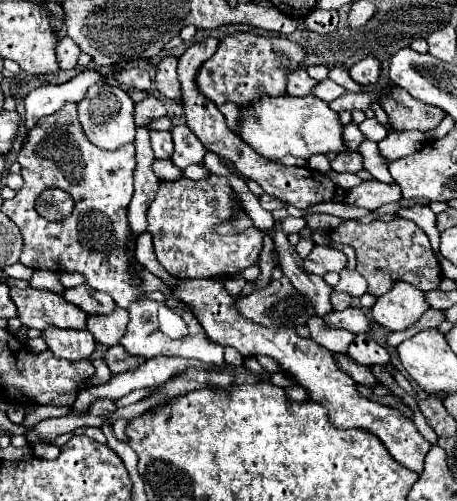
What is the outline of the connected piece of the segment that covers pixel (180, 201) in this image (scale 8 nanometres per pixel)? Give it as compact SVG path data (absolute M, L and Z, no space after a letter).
M211 174L209 178L197 182L189 178L181 178L175 182L161 182L159 192L147 210L147 232L153 236L155 256L161 262L161 266L173 278L213 278L213 276L235 276L239 274L239 270L245 270L247 266L255 264L263 250L263 238L267 236L267 232L259 230L257 226L251 226L237 234L213 232L213 228L229 222L231 214L233 214L233 188L225 176Z

